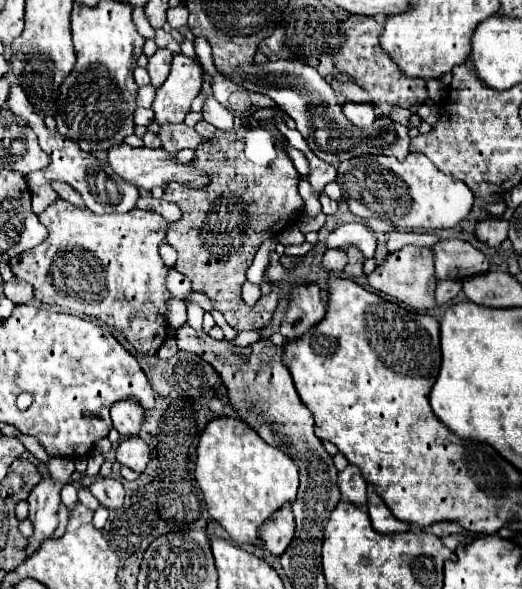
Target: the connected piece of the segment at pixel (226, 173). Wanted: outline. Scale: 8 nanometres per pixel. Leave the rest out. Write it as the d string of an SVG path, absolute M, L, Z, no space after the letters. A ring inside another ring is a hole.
M274 120L260 122L256 128L240 126L230 132L216 130L194 158L196 168L212 172L210 188L198 190L168 184L162 196L182 210L182 218L168 226L166 236L166 242L178 250L174 268L190 278L194 292L202 292L212 300L214 310L222 312L236 332L260 330L270 322L280 298L278 288L274 286L272 292L262 296L252 308L240 298L240 288L246 282L246 270L260 244L292 224L304 206L298 194L300 174L282 146L284 136L274 126Z

